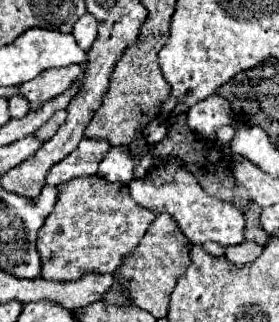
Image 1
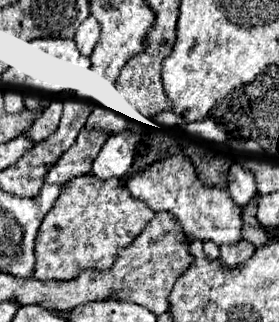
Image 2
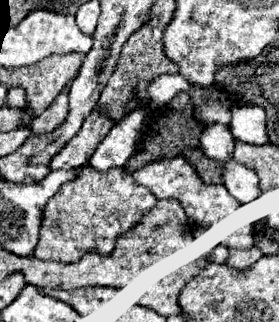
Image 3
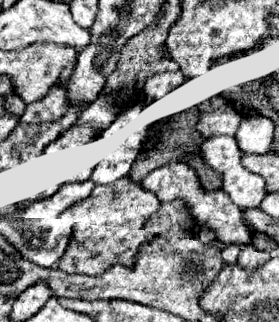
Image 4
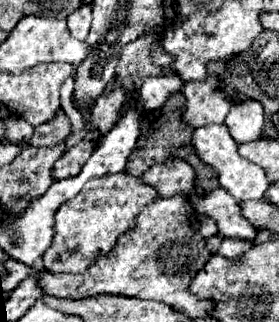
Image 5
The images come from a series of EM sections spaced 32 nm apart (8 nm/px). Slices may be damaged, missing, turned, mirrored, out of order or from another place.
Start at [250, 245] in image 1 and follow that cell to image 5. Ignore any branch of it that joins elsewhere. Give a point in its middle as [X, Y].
[230, 248]

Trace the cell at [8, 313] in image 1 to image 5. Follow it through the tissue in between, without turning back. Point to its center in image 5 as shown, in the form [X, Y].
[21, 300]

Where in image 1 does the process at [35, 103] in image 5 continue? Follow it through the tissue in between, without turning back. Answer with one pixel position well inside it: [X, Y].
[51, 84]

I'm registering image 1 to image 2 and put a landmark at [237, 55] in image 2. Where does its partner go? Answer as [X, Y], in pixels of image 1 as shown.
[236, 45]

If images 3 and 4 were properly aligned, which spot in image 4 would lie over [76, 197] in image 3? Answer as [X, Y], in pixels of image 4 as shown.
[85, 213]

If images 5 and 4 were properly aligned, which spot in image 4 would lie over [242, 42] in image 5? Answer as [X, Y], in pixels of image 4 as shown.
[245, 40]

